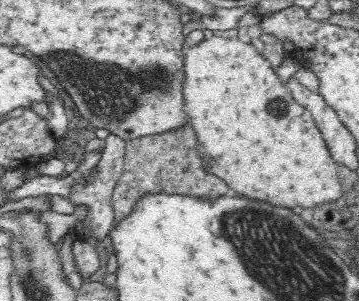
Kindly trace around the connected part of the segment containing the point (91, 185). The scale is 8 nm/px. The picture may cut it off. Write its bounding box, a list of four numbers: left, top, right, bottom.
[68,134,125,241]

